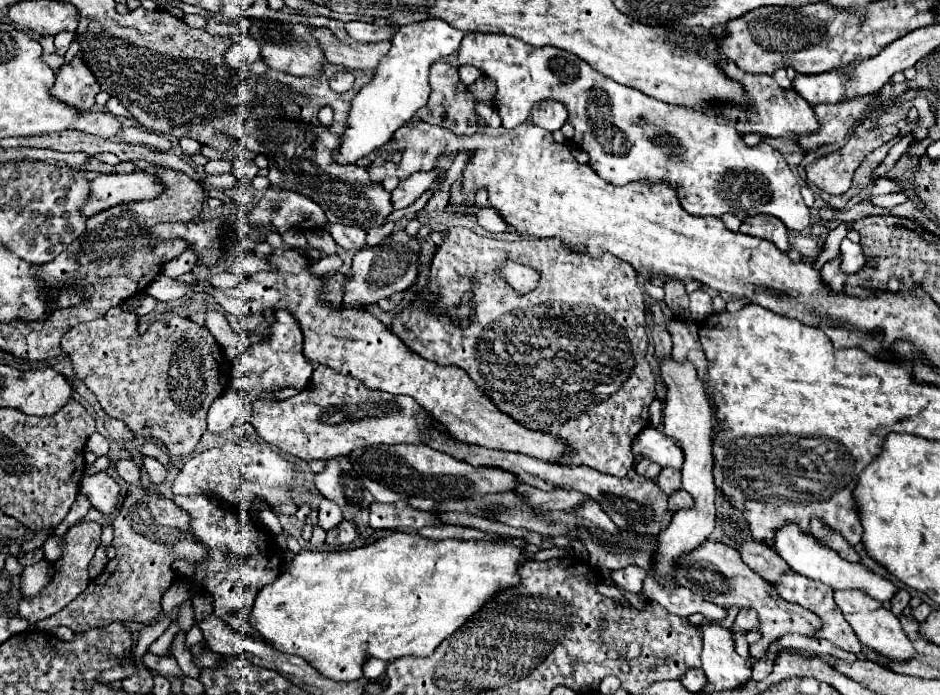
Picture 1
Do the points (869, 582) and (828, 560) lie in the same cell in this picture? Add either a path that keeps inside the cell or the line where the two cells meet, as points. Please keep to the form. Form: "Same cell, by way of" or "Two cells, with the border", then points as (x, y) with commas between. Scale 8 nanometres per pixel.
Same cell, by way of (849, 571)

